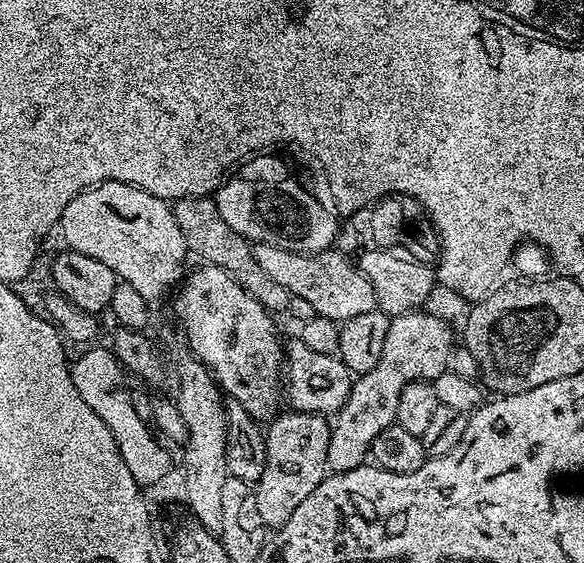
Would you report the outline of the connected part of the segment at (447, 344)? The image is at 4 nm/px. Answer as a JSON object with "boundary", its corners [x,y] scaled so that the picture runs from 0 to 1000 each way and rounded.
{"boundary":[[[728,552],[685,556],[668,568],[649,645],[606,675],[589,723],[568,742],[563,764],[563,833],[568,838],[601,837],[627,824],[642,787],[642,773],[675,753],[676,709],[697,680],[740,680],[767,657],[769,632],[779,618],[776,584],[759,565],[721,554]]]}

